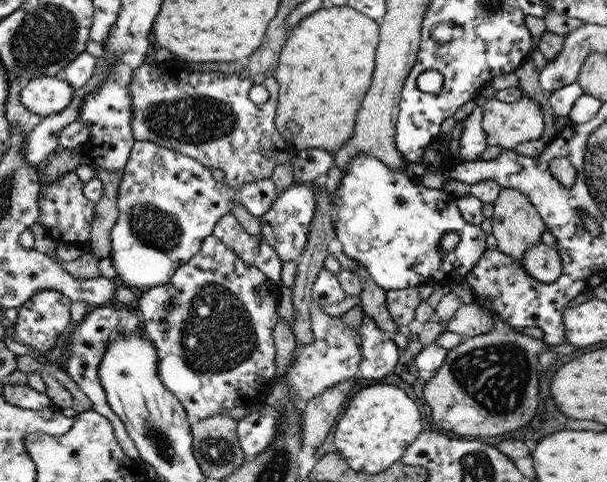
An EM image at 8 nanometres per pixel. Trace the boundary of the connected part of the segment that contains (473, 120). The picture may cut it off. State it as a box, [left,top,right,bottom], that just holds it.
[456,106,488,162]

